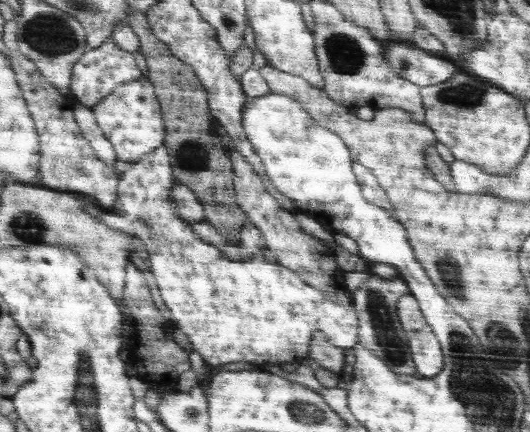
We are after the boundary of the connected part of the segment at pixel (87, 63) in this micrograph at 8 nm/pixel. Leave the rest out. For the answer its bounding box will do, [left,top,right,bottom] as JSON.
[72,39,144,108]

